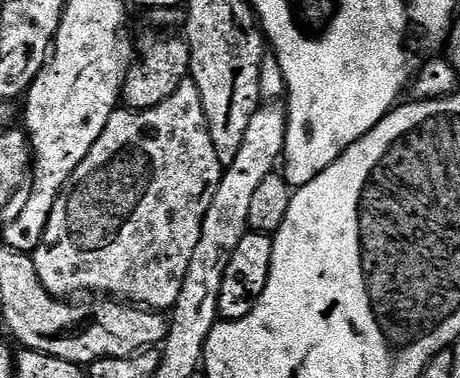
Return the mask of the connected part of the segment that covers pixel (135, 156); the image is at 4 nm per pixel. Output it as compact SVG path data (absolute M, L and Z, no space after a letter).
M190 78L183 80L181 86L165 102L143 112L134 110L116 110L109 118L105 130L101 130L101 138L93 142L93 150L85 154L85 162L73 170L69 182L61 190L53 212L49 214L49 222L45 226L45 234L33 253L37 278L41 278L41 286L49 290L51 296L71 298L76 294L106 294L136 306L152 310L170 310L177 302L177 294L181 294L181 286L185 286L185 274L189 274L189 262L193 258L193 250L197 250L197 242L201 242L201 226L205 222L205 214L209 214L209 202L213 202L213 194L217 194L217 186L221 182L225 166L217 158L217 150L213 150L213 138L209 134L209 126L205 118L205 110L201 102L201 94Z

